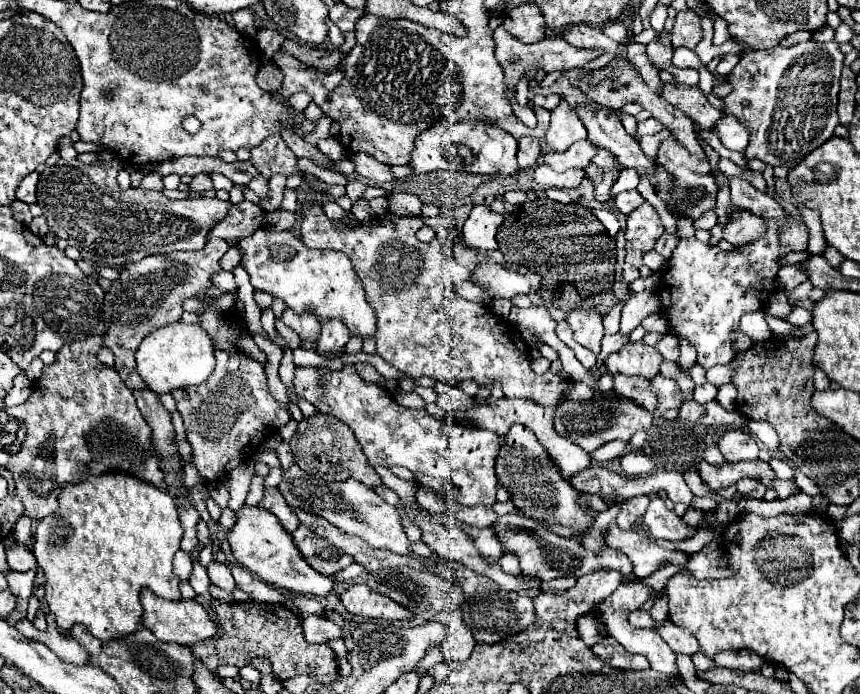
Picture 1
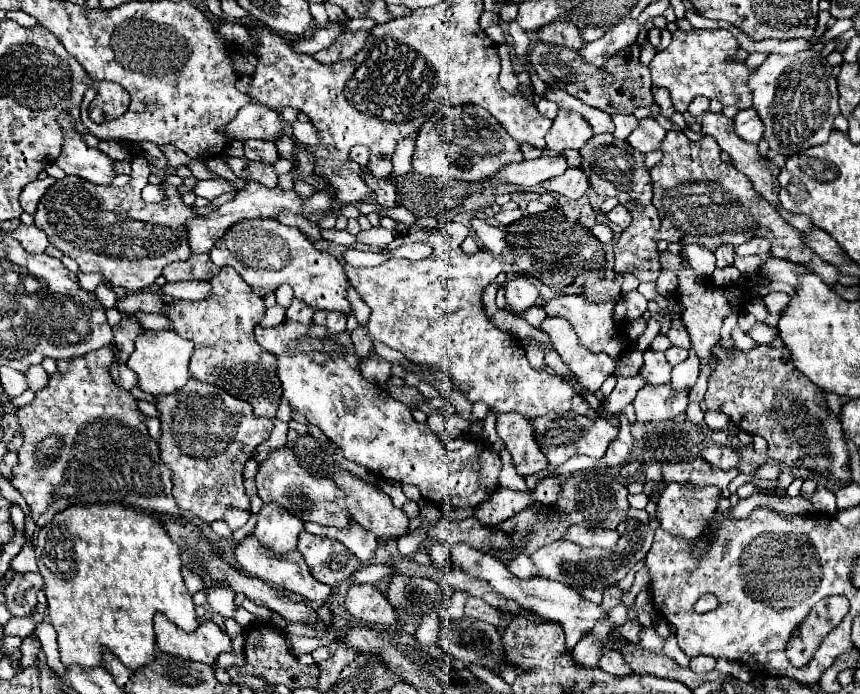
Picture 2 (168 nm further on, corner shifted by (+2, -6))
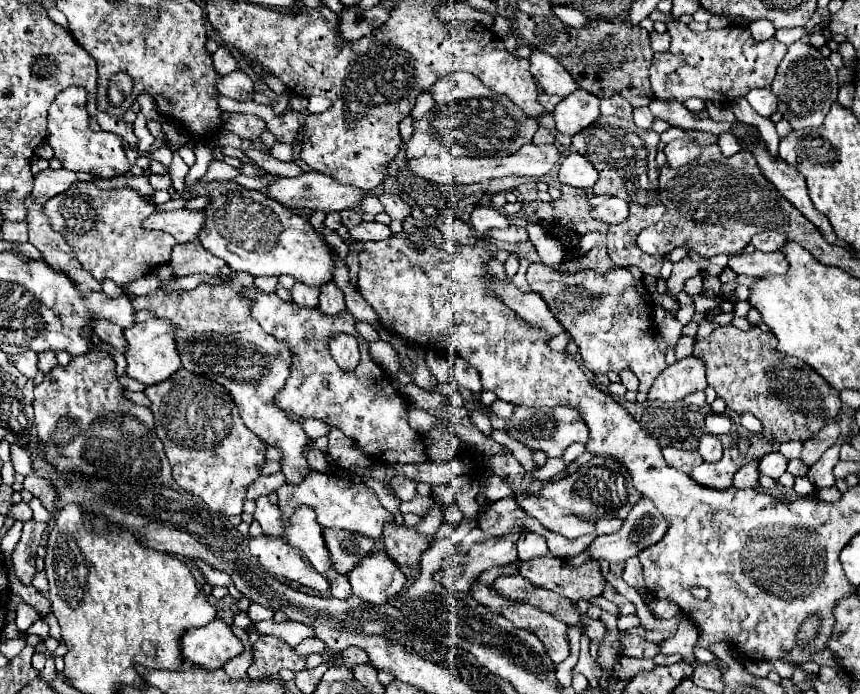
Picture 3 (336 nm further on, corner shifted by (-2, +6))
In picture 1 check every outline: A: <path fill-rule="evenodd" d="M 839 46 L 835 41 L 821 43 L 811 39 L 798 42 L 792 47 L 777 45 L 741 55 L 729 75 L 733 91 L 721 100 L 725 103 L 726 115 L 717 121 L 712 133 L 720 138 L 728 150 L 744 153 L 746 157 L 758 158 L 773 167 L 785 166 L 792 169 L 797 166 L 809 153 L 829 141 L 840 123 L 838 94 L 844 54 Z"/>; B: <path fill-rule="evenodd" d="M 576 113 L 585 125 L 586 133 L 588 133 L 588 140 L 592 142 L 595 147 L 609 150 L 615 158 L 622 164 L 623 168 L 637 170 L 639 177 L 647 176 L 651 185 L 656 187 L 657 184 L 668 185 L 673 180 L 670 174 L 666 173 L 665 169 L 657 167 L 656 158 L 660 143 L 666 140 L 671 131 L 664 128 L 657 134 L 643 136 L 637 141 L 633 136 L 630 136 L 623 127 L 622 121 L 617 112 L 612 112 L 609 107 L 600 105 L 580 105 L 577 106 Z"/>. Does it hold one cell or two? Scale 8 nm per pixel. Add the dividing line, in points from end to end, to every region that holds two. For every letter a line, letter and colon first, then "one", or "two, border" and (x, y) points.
A: two, border (726, 115), (734, 115), (749, 130), (749, 140), (743, 150), (744, 152)
B: two, border (638, 141), (640, 149), (655, 161)

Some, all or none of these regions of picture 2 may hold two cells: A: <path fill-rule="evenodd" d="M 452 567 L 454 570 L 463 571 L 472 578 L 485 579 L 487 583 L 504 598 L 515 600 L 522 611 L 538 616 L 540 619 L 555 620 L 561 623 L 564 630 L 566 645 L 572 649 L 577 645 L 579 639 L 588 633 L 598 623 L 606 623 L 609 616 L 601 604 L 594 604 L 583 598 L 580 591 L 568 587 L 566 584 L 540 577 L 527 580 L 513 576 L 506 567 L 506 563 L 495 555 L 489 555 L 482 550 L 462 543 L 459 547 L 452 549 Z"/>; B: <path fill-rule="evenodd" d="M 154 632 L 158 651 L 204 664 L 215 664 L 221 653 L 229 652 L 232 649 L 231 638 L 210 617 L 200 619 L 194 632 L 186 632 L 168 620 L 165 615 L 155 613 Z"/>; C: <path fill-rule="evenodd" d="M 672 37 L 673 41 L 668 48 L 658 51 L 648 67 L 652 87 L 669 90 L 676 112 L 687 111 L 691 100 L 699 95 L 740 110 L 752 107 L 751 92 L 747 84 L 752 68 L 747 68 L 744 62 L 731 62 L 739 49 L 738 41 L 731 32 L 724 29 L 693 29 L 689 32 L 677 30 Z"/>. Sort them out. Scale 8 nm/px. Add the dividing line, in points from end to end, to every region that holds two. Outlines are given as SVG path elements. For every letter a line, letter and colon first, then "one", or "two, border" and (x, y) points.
A: one
B: one
C: one

